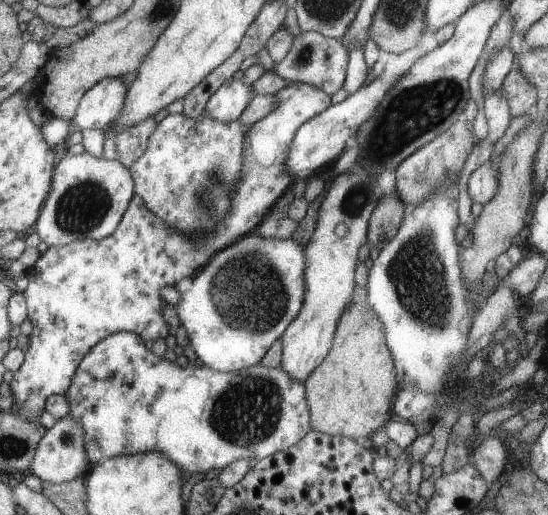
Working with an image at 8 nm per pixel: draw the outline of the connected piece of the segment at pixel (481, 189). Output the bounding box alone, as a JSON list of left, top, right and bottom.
[468,160,499,205]

